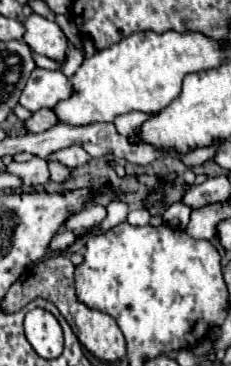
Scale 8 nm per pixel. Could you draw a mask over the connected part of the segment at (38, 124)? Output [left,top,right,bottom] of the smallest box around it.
[24,108,56,132]

